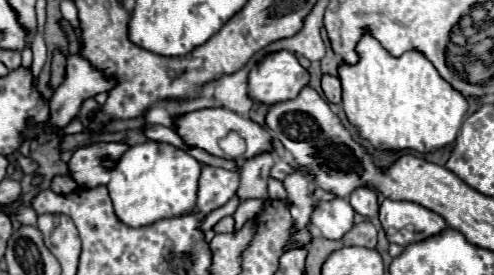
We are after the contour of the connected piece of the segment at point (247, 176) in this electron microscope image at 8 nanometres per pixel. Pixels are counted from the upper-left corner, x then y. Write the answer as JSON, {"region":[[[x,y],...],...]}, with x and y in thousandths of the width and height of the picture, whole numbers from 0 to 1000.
{"region":[[[528,556],[512,578],[500,578],[488,615],[488,673],[480,687],[484,731],[500,724],[532,724],[540,731],[540,651],[553,607],[553,571],[545,556]]]}

